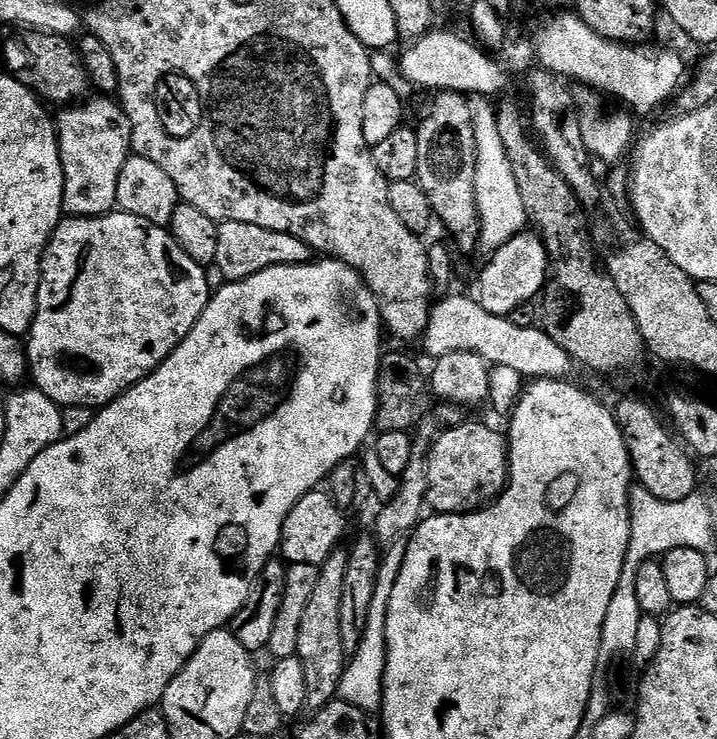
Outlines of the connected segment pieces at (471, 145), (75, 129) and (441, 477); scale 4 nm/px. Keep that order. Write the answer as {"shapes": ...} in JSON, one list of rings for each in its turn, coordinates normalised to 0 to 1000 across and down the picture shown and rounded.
{"shapes":[[[[616,124],[597,146],[591,164],[583,168],[583,230],[580,248],[594,257],[607,296],[625,307],[636,323],[635,334],[664,341],[669,322],[669,291],[664,279],[664,194],[658,141],[651,129]]],[[[156,133],[119,134],[91,145],[82,158],[77,158],[78,185],[84,194],[84,218],[89,237],[89,284],[96,294],[149,292],[162,281],[165,268],[165,235],[170,235],[170,225],[176,225],[184,206],[184,183],[181,165],[172,146]]],[[[649,571],[635,579],[622,579],[603,597],[597,609],[596,686],[608,696],[661,693],[692,675],[709,656],[709,597],[702,583],[690,585],[675,574]]]]}

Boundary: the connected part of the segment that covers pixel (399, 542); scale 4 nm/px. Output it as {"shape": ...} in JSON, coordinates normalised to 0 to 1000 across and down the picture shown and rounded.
{"shape":[[[556,725],[547,736],[534,743],[530,754],[530,770],[522,793],[522,815],[516,815],[516,838],[510,842],[510,858],[505,858],[505,869],[499,869],[499,880],[490,884],[481,897],[477,923],[471,938],[473,946],[488,950],[488,955],[499,955],[499,961],[529,965],[530,951],[536,943],[536,908],[538,907],[538,831],[544,804],[550,804],[550,788],[555,788],[555,777],[561,771],[561,760],[566,760],[566,744],[570,727]]]}

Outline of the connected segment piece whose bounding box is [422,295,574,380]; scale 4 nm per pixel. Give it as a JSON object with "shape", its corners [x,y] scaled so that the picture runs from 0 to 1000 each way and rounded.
{"shape":[[[625,401],[619,407],[604,410],[603,424],[589,456],[591,476],[601,484],[612,484],[635,476],[660,476],[686,495],[711,495],[732,512],[780,514],[801,498],[798,483],[759,451],[757,442],[729,444],[717,441],[713,430],[690,428],[675,419],[664,403]]]}

